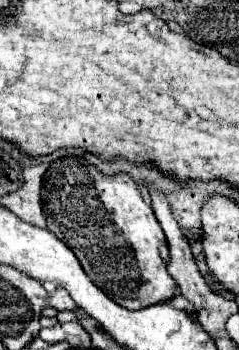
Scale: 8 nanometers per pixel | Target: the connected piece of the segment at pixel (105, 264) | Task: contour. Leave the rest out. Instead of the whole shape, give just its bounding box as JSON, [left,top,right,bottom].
[41,156,177,310]

